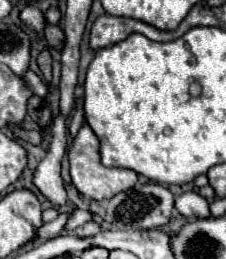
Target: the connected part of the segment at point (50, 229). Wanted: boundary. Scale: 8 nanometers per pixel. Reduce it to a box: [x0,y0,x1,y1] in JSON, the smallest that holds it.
[37,210,73,242]

